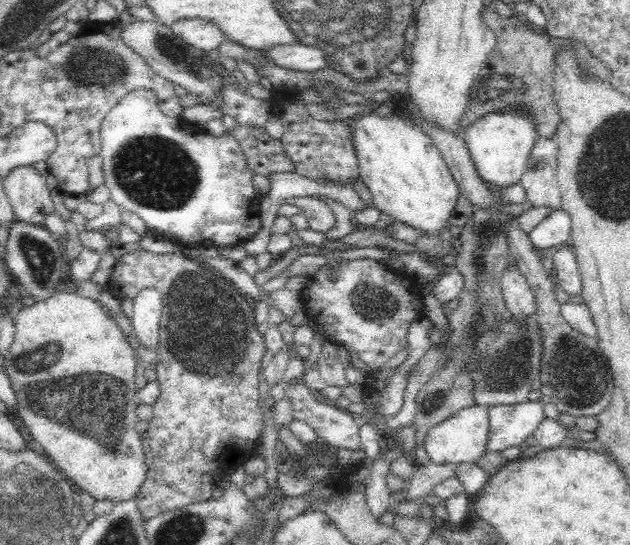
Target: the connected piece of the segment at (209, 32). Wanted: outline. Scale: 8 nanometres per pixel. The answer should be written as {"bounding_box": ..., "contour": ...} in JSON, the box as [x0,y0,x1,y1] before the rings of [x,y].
{"bounding_box":[171,18,225,53],"contour":[[[181,18],[173,22],[171,27],[175,36],[200,52],[209,53],[225,40],[224,34],[212,22],[200,18]]]}

